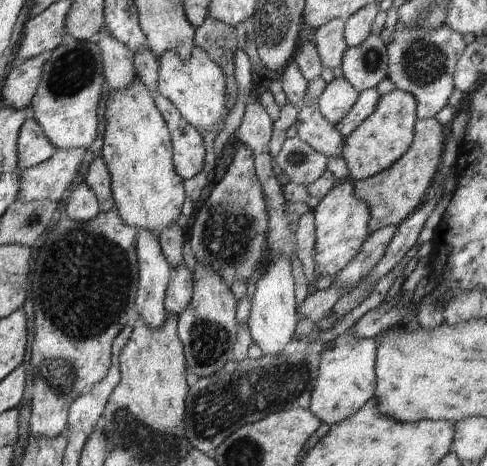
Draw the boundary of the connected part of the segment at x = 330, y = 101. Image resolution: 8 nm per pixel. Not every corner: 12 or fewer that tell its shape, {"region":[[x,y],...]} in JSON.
{"region":[[344,77],[321,94],[318,110],[337,125],[351,112],[359,93]]}

